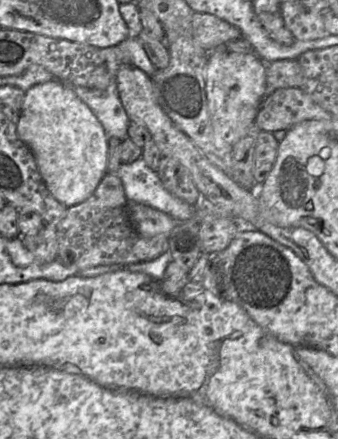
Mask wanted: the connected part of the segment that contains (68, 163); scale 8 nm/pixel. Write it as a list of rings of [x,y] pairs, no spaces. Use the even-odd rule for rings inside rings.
[[[59,80],[34,85],[24,93],[17,134],[31,150],[49,192],[66,207],[88,199],[107,173],[108,137],[103,126],[75,92]]]

